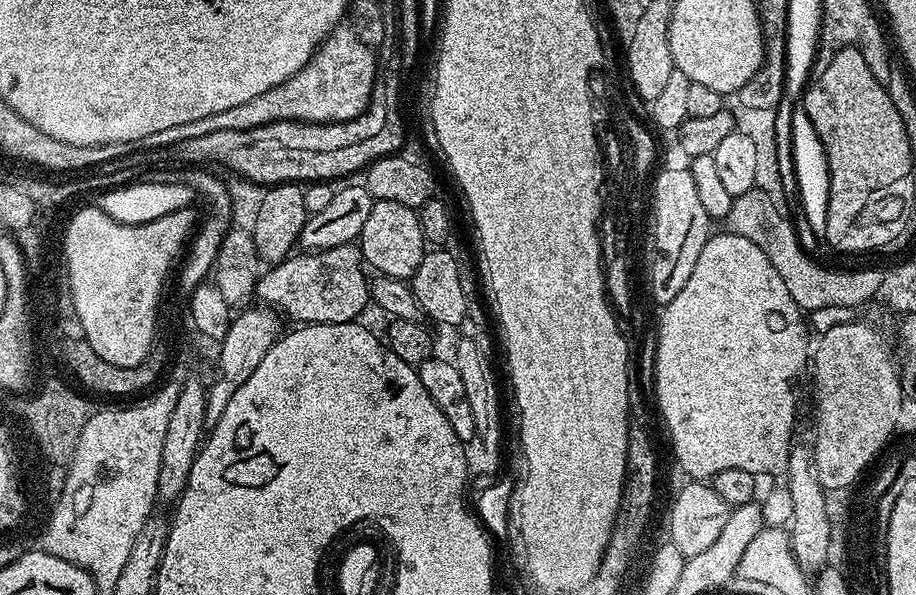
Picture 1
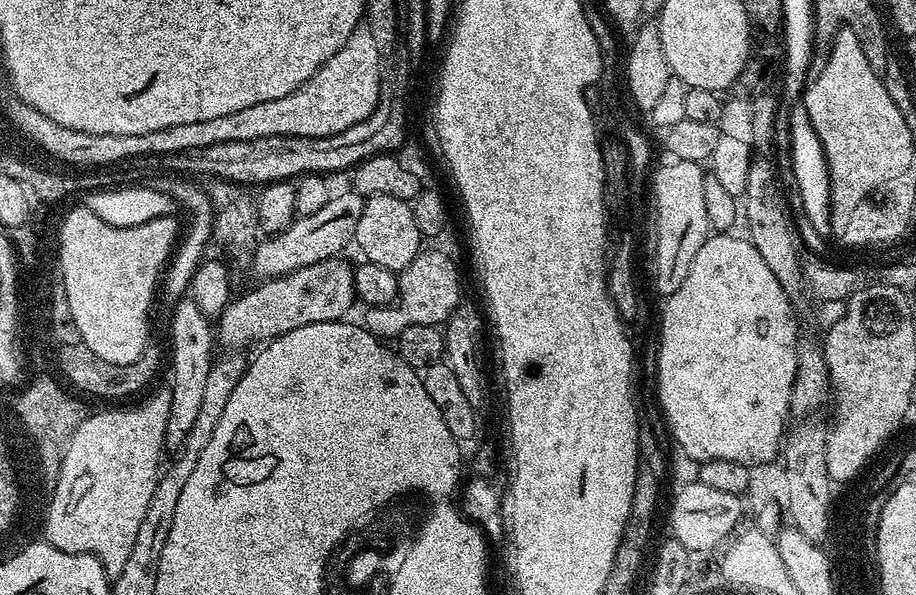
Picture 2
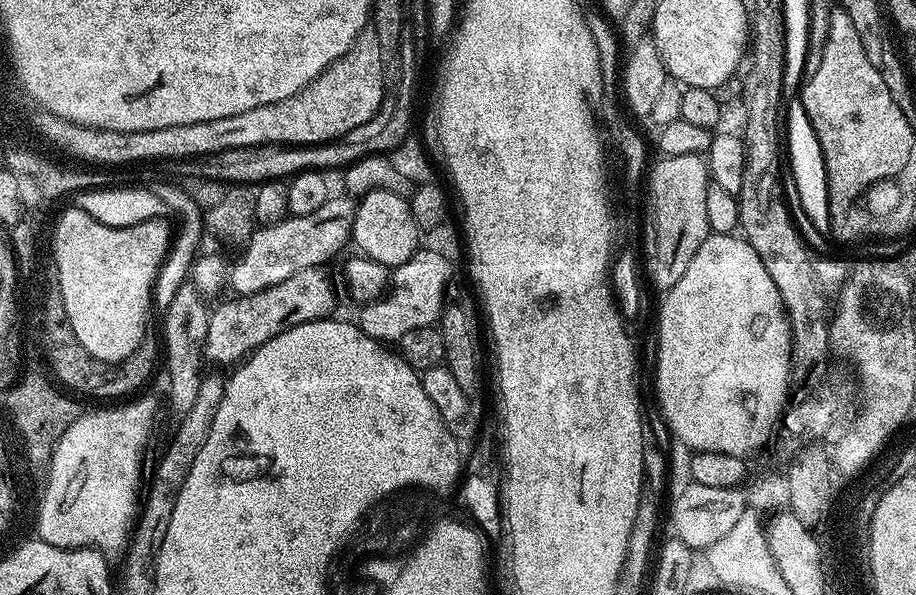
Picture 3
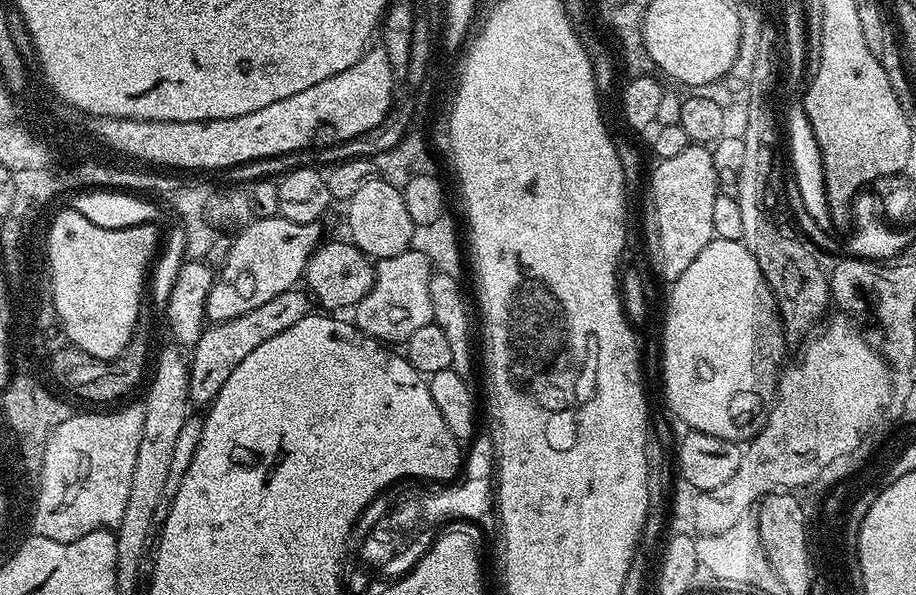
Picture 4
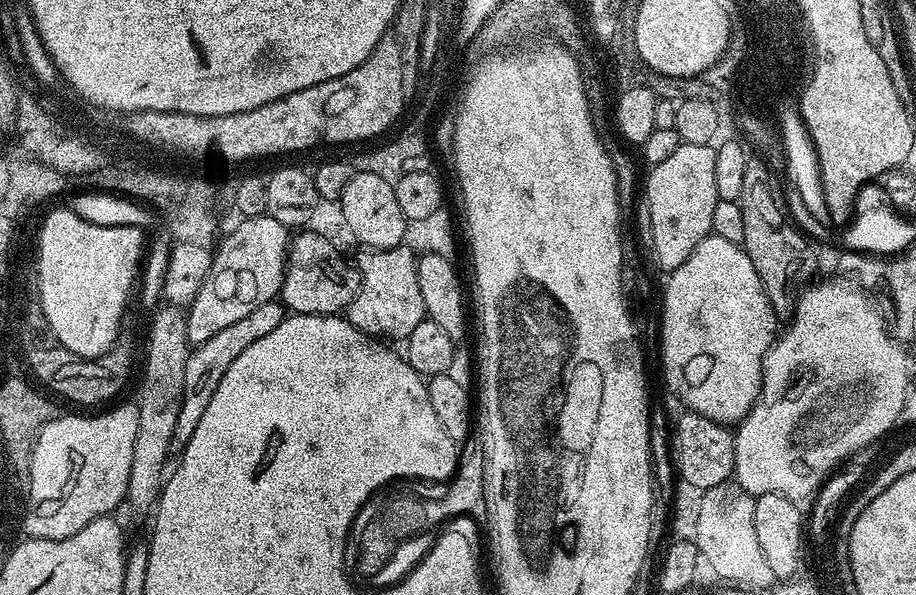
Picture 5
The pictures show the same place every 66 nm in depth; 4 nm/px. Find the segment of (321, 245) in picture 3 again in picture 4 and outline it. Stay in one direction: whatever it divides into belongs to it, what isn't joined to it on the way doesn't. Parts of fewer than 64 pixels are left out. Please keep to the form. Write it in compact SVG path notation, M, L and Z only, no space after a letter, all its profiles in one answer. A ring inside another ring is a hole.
M278 214L254 218L242 227L235 233L230 252L213 279L205 317L213 323L240 317L295 287L305 275L308 259L323 241L320 227L318 222L291 223Z

